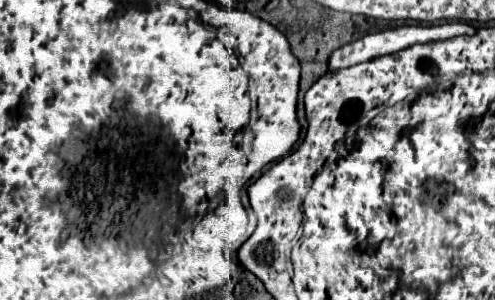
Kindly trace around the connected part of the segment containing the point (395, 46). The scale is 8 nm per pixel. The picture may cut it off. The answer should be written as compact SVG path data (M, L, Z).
M447 22L447 24L435 24L435 26L401 26L401 28L383 30L377 34L363 36L357 42L351 42L351 44L335 50L329 58L329 70L347 68L347 66L353 66L359 62L373 60L373 58L383 56L383 54L393 54L393 52L399 52L403 48L409 48L411 44L423 44L423 42L431 42L431 40L447 40L451 36L461 36L461 34L471 34L471 32L475 32L475 28L469 24L463 24L463 22L451 22L451 24Z

